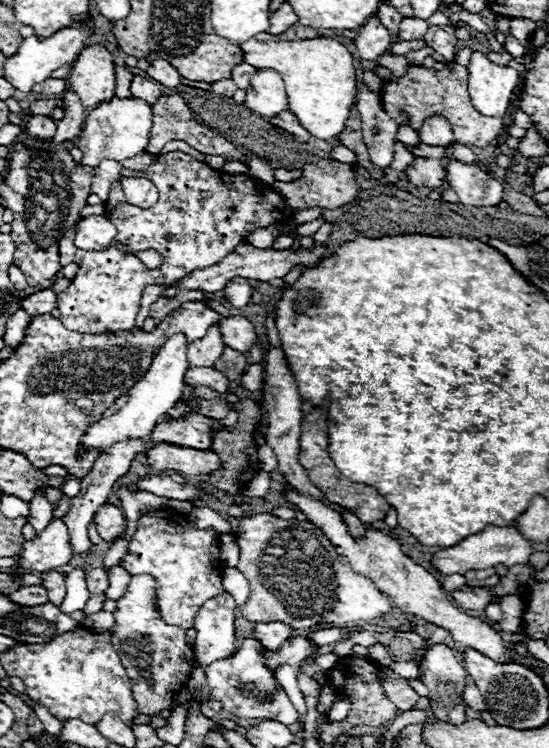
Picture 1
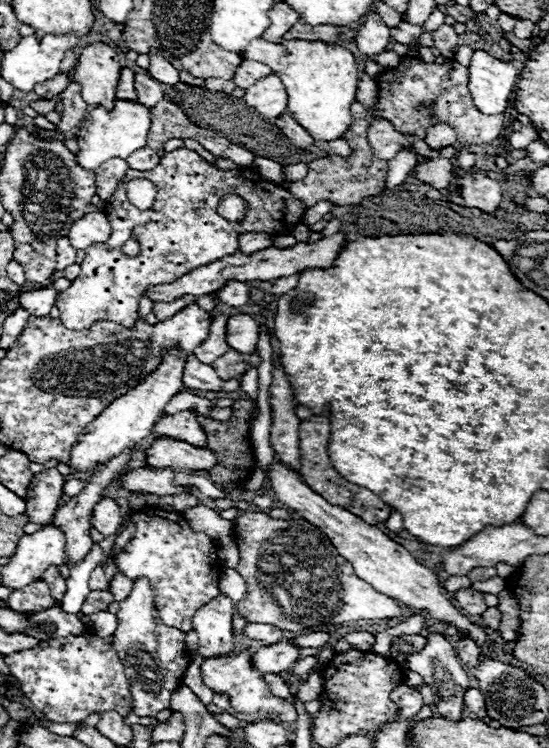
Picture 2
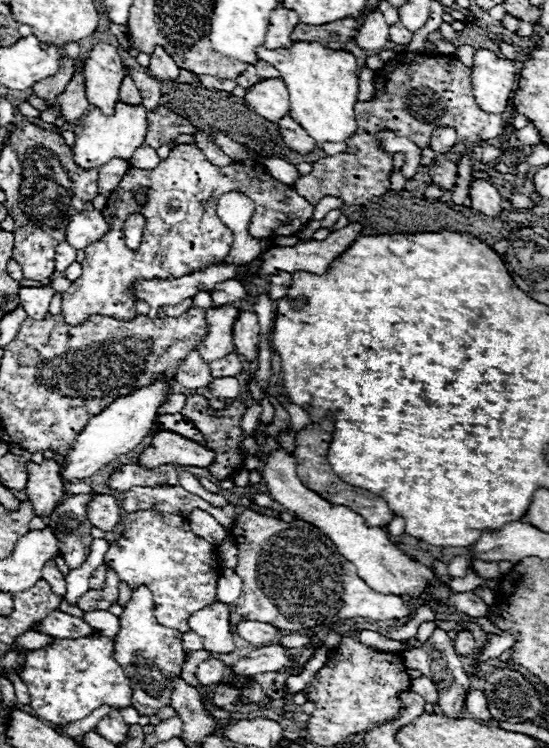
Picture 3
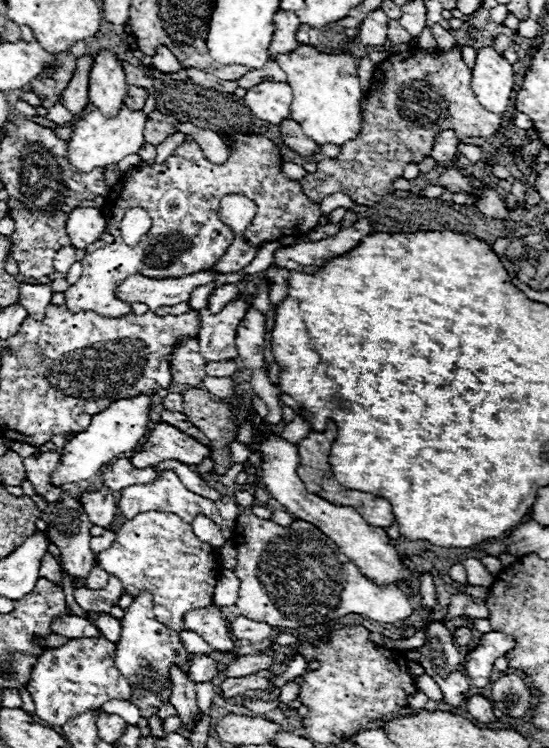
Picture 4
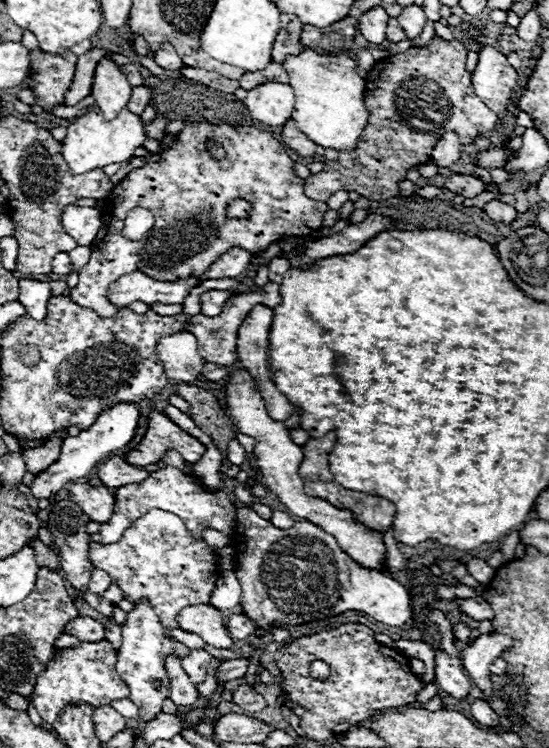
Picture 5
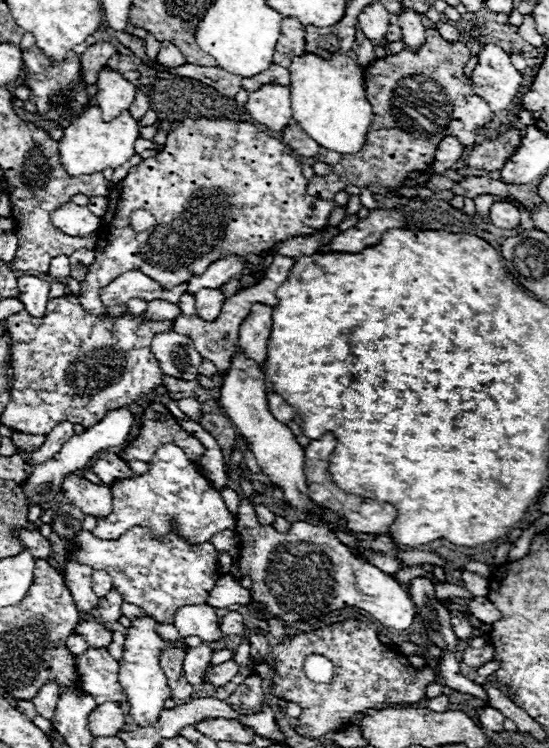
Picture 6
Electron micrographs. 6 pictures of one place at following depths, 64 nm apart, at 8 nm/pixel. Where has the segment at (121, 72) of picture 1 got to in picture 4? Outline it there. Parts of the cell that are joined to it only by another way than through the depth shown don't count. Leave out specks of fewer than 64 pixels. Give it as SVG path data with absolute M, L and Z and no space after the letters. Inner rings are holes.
M128 86L128 96L126 96L124 104L130 110L142 110L142 106L146 104L146 98L148 98L148 90L136 88L136 86Z

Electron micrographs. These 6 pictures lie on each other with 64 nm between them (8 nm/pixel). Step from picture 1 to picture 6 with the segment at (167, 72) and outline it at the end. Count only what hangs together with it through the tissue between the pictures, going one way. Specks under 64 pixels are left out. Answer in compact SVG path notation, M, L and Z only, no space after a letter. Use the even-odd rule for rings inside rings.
M164 40L164 42L162 42L162 48L160 48L160 52L158 52L158 62L164 64L164 66L170 66L170 68L176 68L176 66L186 64L184 54L182 54L170 40Z

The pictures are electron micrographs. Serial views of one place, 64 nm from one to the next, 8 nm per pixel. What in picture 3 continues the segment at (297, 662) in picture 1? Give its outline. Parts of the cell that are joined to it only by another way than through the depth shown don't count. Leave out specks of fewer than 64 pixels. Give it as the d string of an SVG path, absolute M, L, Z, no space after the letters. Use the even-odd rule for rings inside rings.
M270 644L258 650L252 650L246 658L240 658L234 666L234 674L244 674L244 676L254 676L262 672L285 671L292 660L289 651L282 648L280 644Z

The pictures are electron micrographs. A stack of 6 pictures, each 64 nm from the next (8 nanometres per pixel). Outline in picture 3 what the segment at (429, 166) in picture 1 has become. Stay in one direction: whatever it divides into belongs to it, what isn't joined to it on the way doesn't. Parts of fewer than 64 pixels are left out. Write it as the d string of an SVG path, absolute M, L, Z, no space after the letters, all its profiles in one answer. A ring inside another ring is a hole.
M436 160L432 168L426 168L426 172L432 176L434 186L442 188L442 190L452 190L456 186L456 178L458 178L458 166L450 160Z

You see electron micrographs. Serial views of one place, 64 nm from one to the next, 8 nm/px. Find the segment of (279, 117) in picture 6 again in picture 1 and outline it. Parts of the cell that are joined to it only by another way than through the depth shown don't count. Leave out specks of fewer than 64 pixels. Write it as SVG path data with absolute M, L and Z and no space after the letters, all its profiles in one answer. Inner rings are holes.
M260 70L252 76L250 86L246 88L244 104L258 112L260 116L278 116L288 108L284 80L274 70Z

